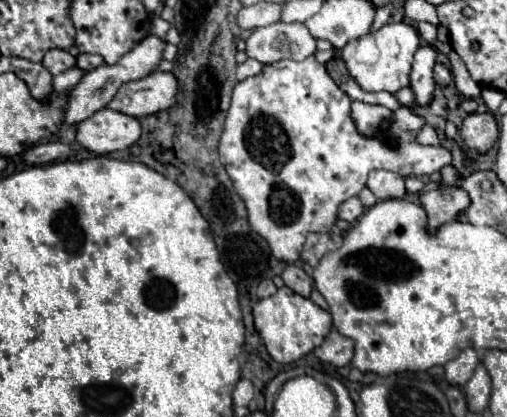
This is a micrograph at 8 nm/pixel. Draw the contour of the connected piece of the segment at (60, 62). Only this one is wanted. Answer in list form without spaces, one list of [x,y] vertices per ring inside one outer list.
[[[55,48],[55,50],[49,50],[49,52],[43,56],[43,66],[45,66],[53,76],[57,76],[57,74],[73,68],[73,66],[75,66],[75,58],[73,58],[67,50],[57,50],[57,48]]]

